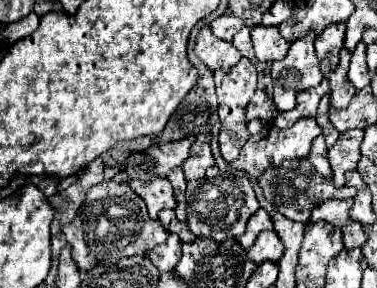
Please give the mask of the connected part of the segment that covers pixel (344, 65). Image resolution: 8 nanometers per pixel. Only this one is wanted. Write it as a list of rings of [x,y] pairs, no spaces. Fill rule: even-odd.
[[[340,50],[340,62],[336,68],[330,68],[330,64],[322,64],[322,72],[330,82],[330,98],[334,108],[344,108],[350,104],[356,88],[348,80],[348,64],[350,64],[350,50]]]

